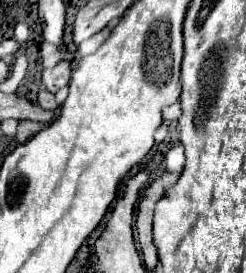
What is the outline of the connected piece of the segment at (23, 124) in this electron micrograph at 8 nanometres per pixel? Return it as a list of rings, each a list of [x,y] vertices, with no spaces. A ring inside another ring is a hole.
[[[19,121],[19,129],[17,129],[17,143],[25,143],[29,141],[37,131],[41,131],[45,125],[39,121]]]

